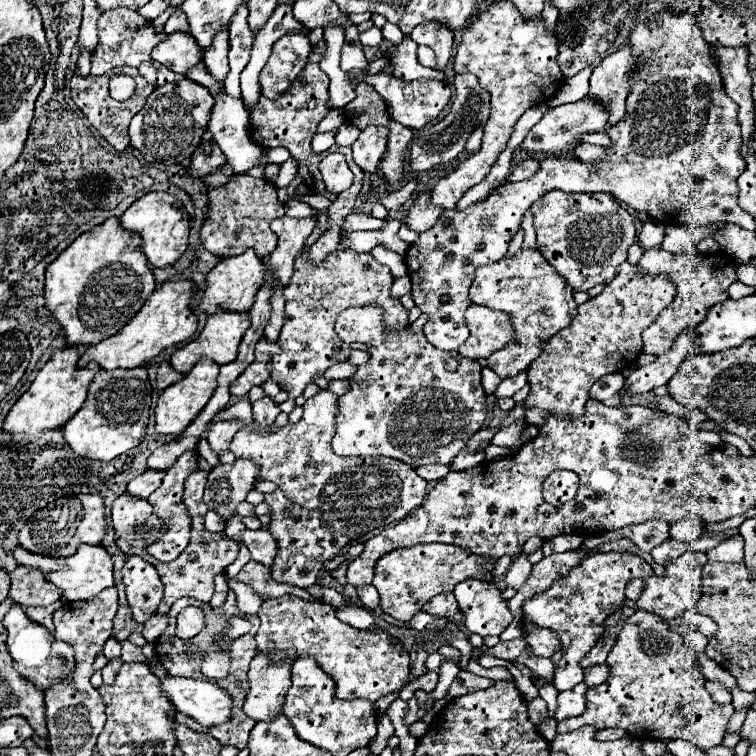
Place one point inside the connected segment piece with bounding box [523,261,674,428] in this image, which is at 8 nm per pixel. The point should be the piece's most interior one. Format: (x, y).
(606, 336)

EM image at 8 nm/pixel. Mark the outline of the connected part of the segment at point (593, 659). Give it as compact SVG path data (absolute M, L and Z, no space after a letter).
M602 637L584 657L582 657L582 661L580 661L580 667L582 669L586 669L586 667L590 667L590 665L598 665L598 663L606 663L606 657L608 657L608 651L610 651L610 647L616 643L616 637Z

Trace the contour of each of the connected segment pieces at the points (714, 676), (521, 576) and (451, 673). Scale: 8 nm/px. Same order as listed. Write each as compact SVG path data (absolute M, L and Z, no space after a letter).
M697 653L697 656L698 664L706 680L718 681L722 683L728 691L731 691L737 686L736 679L728 671L722 668L722 666L708 659L705 653Z
M520 553L520 555L514 559L510 571L506 573L506 583L512 585L514 589L518 589L518 587L528 579L528 575L530 575L530 561L528 561L526 553Z
M446 659L442 663L442 669L440 669L440 681L438 681L438 687L434 689L434 693L428 695L428 703L426 703L426 709L432 709L432 701L434 699L444 699L446 691L448 691L448 685L458 677L460 673L460 667L456 663L452 663L450 659Z

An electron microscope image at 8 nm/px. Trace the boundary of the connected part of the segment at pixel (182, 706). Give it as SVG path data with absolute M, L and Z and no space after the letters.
M166 677L162 691L172 699L176 711L196 719L204 727L228 723L232 717L232 697L210 681Z

